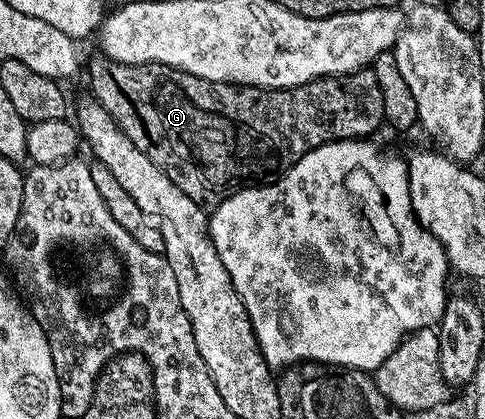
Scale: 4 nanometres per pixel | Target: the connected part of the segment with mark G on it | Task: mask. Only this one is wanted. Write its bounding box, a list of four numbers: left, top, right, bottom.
[87,58,385,205]

